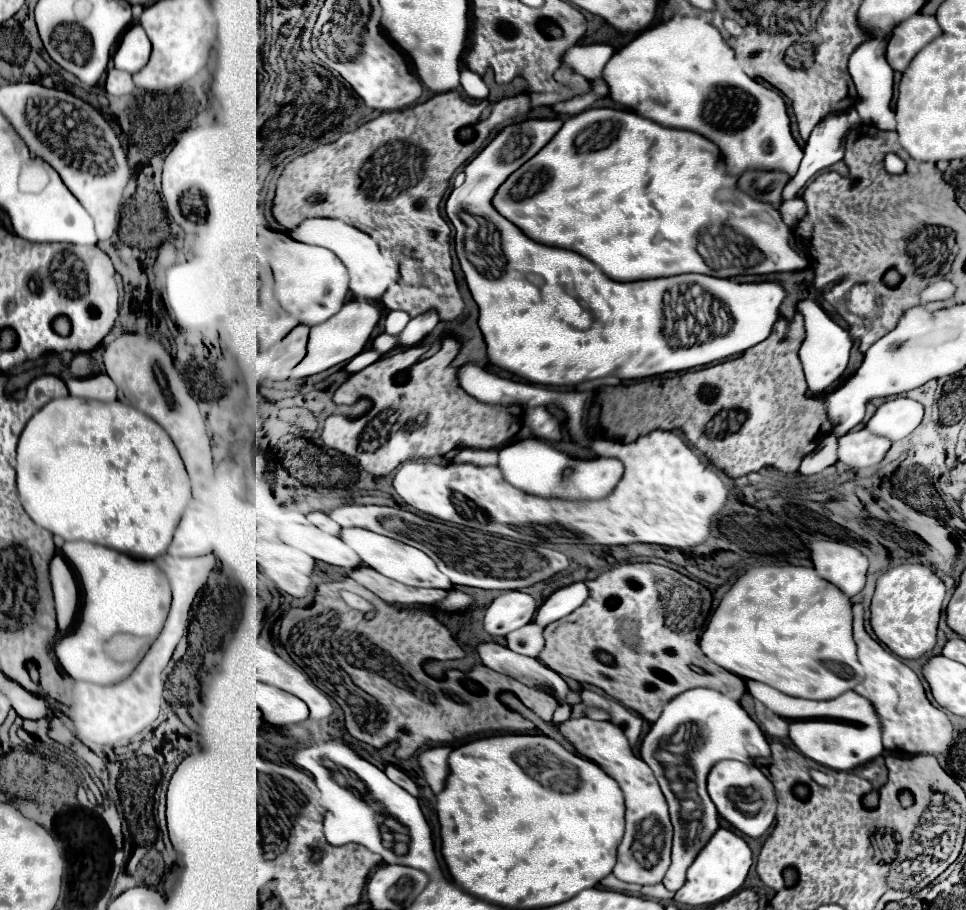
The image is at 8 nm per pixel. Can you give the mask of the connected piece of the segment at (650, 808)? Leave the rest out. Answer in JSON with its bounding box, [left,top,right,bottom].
[560,718,672,886]

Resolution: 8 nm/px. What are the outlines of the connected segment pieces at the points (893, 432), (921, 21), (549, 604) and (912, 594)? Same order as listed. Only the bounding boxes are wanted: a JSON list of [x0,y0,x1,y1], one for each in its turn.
[[866,398,924,440],[886,14,942,72],[534,582,588,626],[870,564,944,660]]

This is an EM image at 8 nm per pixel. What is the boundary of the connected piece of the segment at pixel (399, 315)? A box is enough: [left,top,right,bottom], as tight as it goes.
[384,311,410,335]

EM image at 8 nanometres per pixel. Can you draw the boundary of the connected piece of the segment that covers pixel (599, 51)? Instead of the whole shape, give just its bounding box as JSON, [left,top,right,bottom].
[562,44,614,80]

